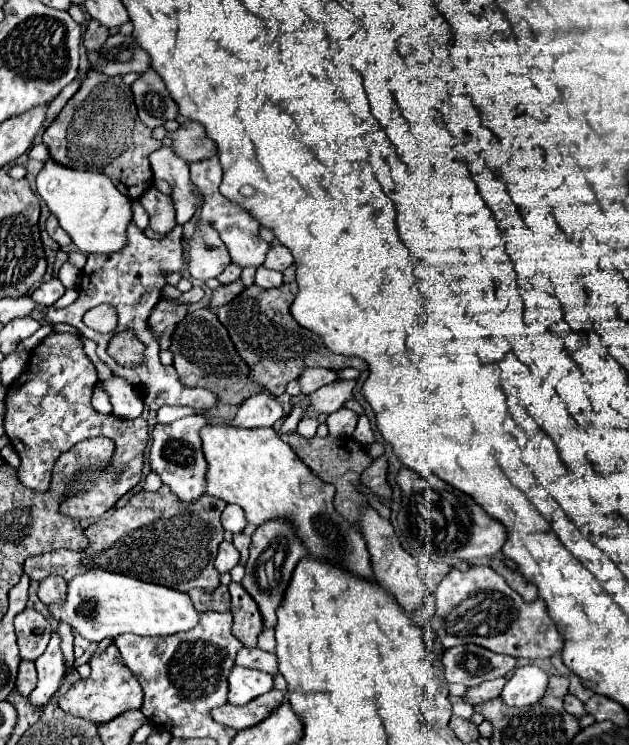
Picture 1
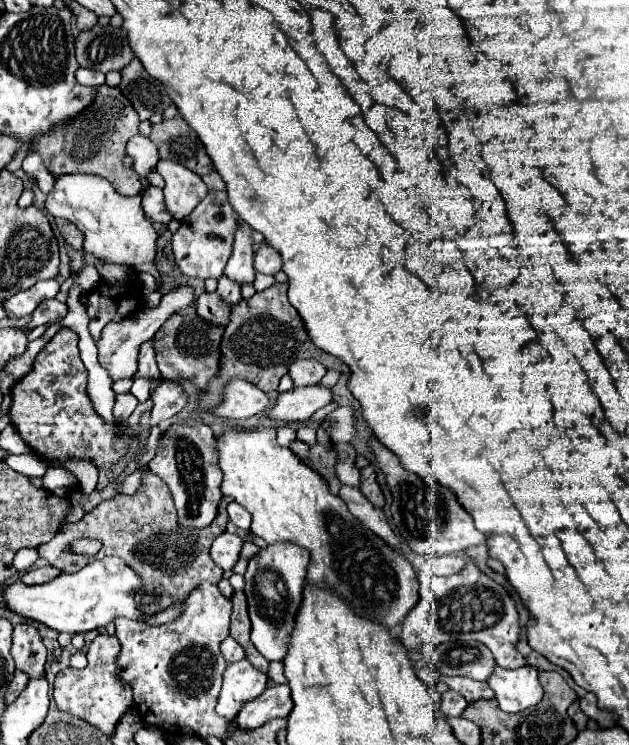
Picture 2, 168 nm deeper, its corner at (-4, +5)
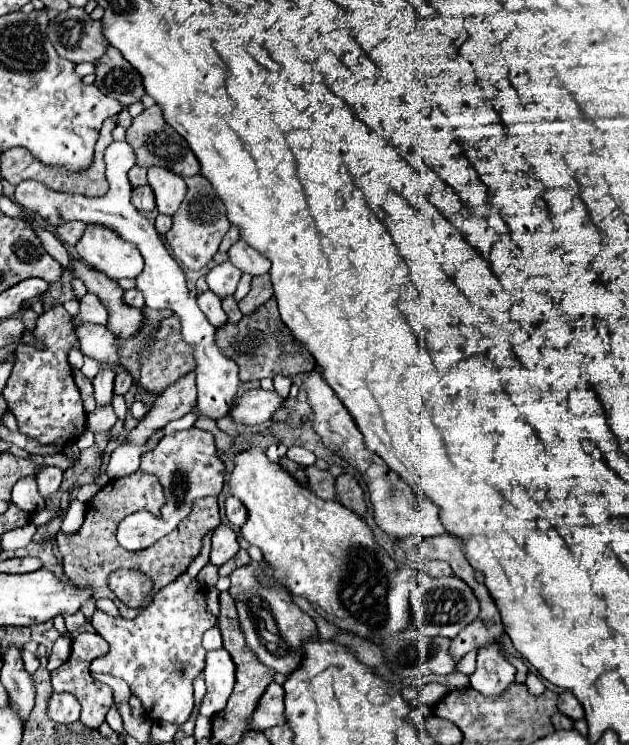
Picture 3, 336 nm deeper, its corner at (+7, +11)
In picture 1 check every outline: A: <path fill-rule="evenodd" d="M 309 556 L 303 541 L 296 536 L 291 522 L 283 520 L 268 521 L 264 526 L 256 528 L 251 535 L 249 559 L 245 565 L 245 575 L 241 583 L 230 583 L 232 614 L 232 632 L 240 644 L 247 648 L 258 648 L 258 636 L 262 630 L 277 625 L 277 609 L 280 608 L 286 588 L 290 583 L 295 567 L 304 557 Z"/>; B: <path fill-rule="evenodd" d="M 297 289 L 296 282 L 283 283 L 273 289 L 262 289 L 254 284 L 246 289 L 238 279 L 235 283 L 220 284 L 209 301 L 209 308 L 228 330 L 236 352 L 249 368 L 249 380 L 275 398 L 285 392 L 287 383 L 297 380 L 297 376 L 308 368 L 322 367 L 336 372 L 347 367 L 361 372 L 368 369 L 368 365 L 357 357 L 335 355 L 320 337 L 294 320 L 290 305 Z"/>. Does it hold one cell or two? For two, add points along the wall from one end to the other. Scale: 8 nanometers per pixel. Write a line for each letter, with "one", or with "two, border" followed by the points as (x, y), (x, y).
A: two, border (241, 583), (241, 586), (259, 610), (263, 628)
B: two, border (245, 288), (225, 304), (211, 308)

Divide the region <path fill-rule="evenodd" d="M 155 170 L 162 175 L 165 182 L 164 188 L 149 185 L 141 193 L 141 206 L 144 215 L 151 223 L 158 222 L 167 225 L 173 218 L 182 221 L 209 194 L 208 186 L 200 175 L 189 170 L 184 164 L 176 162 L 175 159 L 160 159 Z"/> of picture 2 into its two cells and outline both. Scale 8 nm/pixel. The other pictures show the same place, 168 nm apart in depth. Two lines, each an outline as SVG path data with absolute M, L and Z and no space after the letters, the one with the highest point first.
M160 159L155 169L165 182L163 194L166 209L176 220L182 221L209 194L200 175L175 159Z
M147 186L141 193L141 206L151 223L158 222L167 225L173 219L165 205L163 189L156 186Z

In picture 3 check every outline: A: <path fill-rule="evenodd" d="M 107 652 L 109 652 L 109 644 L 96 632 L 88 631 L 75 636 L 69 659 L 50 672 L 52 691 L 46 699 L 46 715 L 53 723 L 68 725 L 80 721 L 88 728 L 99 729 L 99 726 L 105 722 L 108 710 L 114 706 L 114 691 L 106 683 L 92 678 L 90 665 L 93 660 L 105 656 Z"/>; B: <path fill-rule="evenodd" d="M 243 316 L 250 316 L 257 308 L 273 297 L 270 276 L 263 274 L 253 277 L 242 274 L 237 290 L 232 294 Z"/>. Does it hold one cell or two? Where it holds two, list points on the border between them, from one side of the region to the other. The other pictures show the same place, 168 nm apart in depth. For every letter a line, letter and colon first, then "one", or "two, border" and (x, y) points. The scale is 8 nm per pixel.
A: two, border (52, 691), (67, 692), (77, 700), (80, 707), (80, 720)
B: two, border (254, 277), (250, 282), (250, 288), (238, 303)

